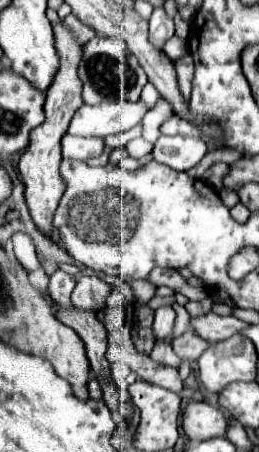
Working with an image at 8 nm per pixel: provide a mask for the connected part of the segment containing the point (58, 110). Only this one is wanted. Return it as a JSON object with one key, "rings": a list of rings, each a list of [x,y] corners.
{"rings":[[[64,23],[54,25],[54,37],[56,37],[56,51],[60,55],[60,67],[58,67],[58,71],[52,79],[52,85],[48,87],[48,93],[46,93],[46,105],[44,105],[46,121],[30,131],[30,145],[26,147],[26,151],[24,151],[24,155],[20,157],[20,163],[18,163],[22,181],[24,181],[24,187],[26,187],[24,195],[26,195],[26,205],[30,209],[30,217],[32,217],[34,225],[44,235],[48,235],[52,239],[54,239],[52,219],[54,219],[54,213],[56,213],[56,205],[60,203],[60,199],[64,195],[64,189],[66,189],[64,181],[60,179],[60,161],[62,161],[60,139],[66,133],[74,113],[84,103],[82,97],[80,97],[82,95],[82,83],[76,75],[82,47],[76,43],[74,35],[64,27]]]}

